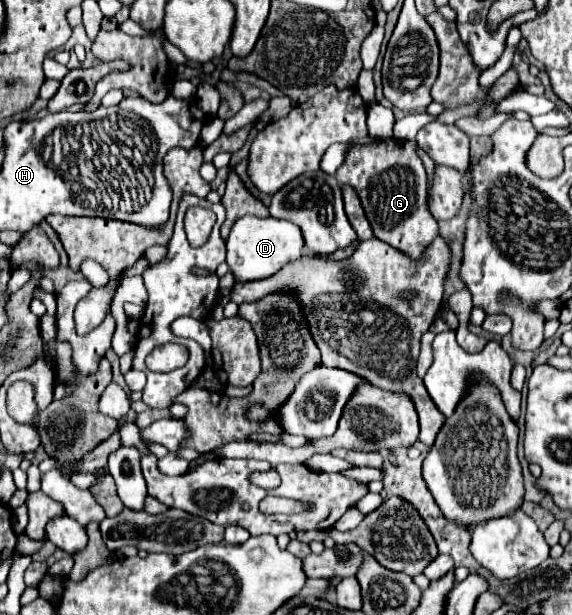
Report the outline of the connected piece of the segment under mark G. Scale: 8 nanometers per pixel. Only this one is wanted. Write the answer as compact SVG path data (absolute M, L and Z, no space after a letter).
M389 138L371 144L355 144L349 148L335 178L357 190L375 238L397 248L411 260L419 260L427 246L439 236L439 224L427 208L425 166L413 140Z

